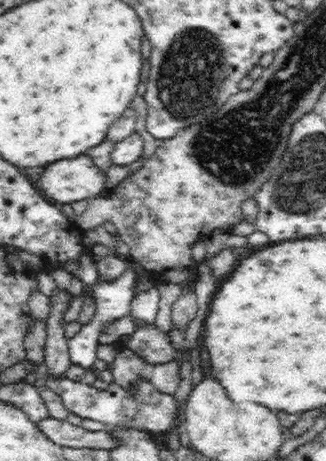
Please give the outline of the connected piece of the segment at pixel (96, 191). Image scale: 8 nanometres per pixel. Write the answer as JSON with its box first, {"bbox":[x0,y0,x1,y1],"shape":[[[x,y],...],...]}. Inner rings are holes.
{"bbox":[35,153,106,203],"shape":[[[84,153],[42,165],[35,181],[45,197],[58,203],[72,203],[103,195],[106,172],[100,171]]]}

